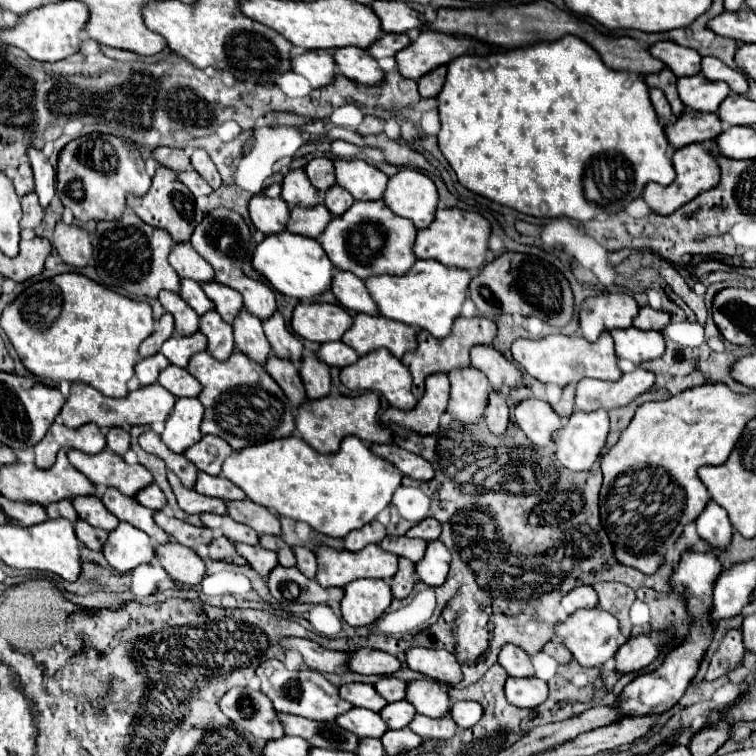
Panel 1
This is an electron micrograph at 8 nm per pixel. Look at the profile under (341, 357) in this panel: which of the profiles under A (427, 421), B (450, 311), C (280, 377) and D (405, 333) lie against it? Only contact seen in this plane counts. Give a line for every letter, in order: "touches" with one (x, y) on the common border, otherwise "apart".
A: apart
B: apart
C: apart
D: touches (350, 346)

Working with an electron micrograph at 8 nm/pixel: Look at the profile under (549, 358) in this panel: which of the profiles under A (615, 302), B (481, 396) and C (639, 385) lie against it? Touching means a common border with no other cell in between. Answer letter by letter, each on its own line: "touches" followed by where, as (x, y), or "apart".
A: touches (597, 337)
B: apart
C: touches (600, 380)

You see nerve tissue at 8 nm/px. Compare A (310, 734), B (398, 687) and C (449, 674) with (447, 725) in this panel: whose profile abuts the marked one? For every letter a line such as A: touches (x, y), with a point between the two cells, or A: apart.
A: apart
B: apart
C: apart

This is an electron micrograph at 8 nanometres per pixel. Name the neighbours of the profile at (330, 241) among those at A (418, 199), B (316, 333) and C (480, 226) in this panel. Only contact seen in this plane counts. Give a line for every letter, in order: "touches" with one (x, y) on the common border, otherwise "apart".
A: touches (397, 214)
B: apart
C: touches (413, 245)

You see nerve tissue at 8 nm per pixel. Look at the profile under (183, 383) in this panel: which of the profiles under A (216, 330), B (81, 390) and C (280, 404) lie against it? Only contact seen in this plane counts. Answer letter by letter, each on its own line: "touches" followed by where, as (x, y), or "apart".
A: apart
B: touches (167, 389)
C: touches (196, 379)

